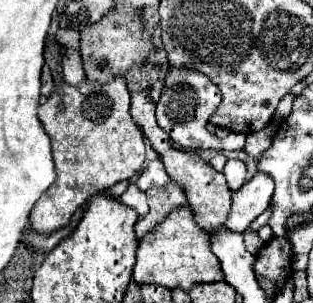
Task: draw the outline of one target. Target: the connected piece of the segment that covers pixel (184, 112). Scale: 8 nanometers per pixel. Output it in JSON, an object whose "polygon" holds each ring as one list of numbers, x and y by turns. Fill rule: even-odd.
{"polygon":[[171,67,163,95,157,103,157,123,163,127,171,141,179,147,189,147,189,149,243,149,246,142,246,135,242,133,230,132,224,139,217,139,207,131,207,121,219,107,221,95,219,87,211,83,205,75,199,75,189,69,177,69]]}

